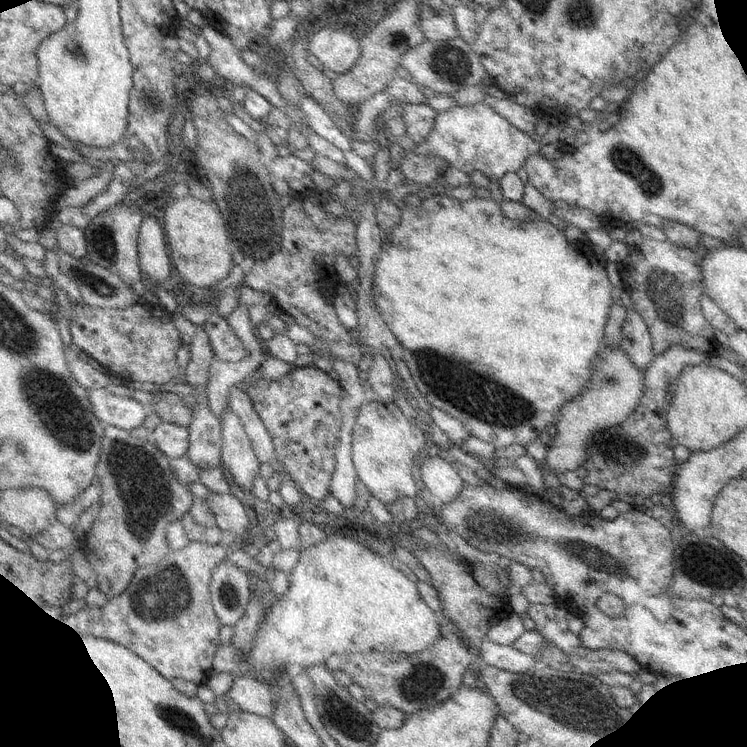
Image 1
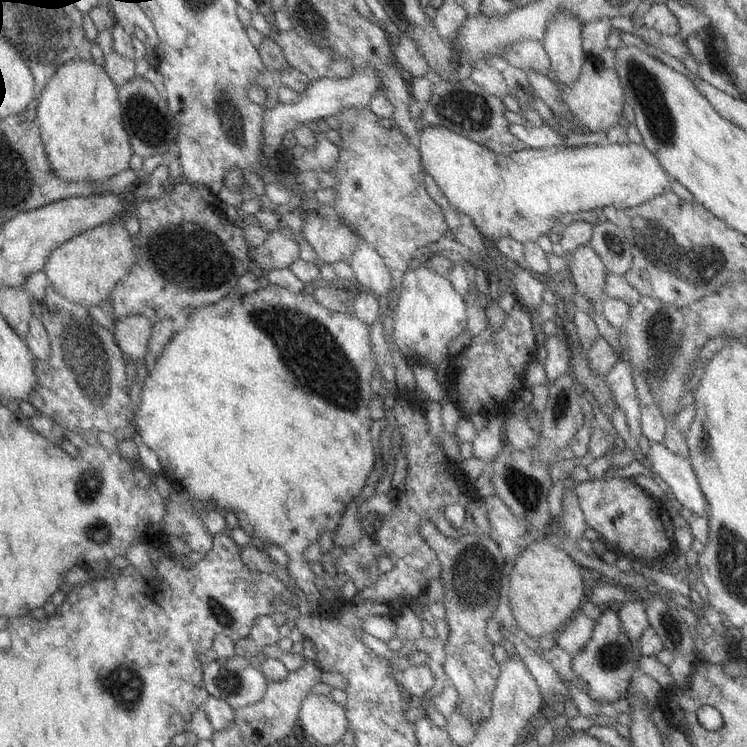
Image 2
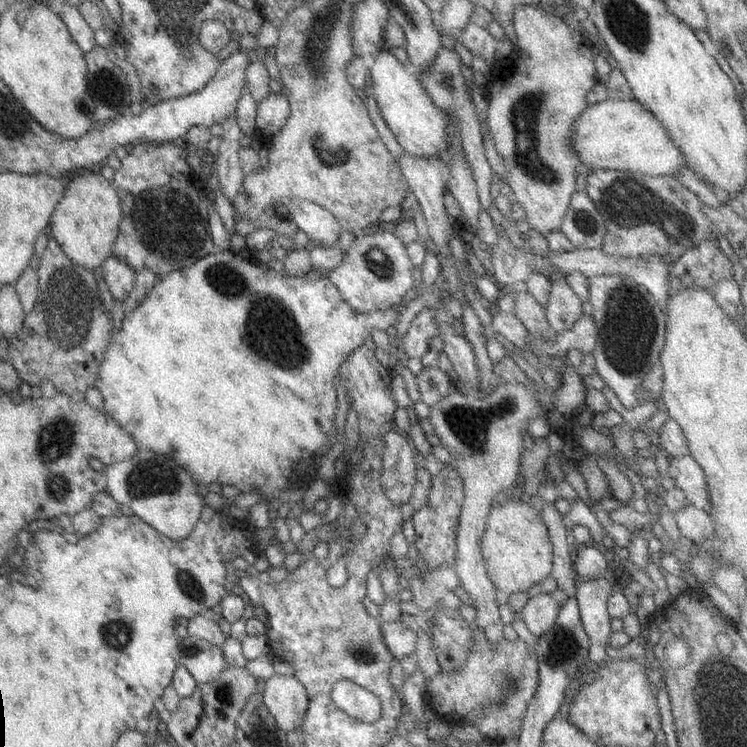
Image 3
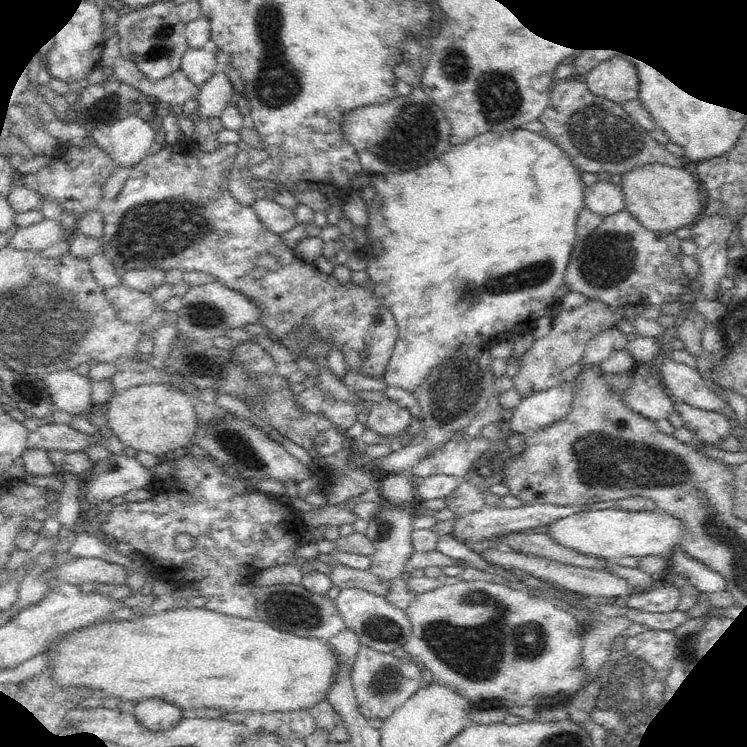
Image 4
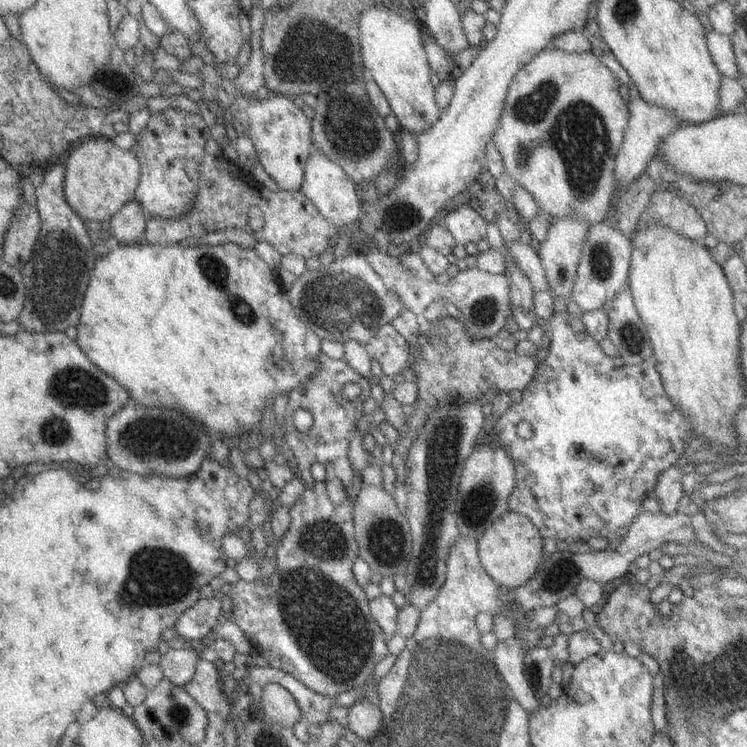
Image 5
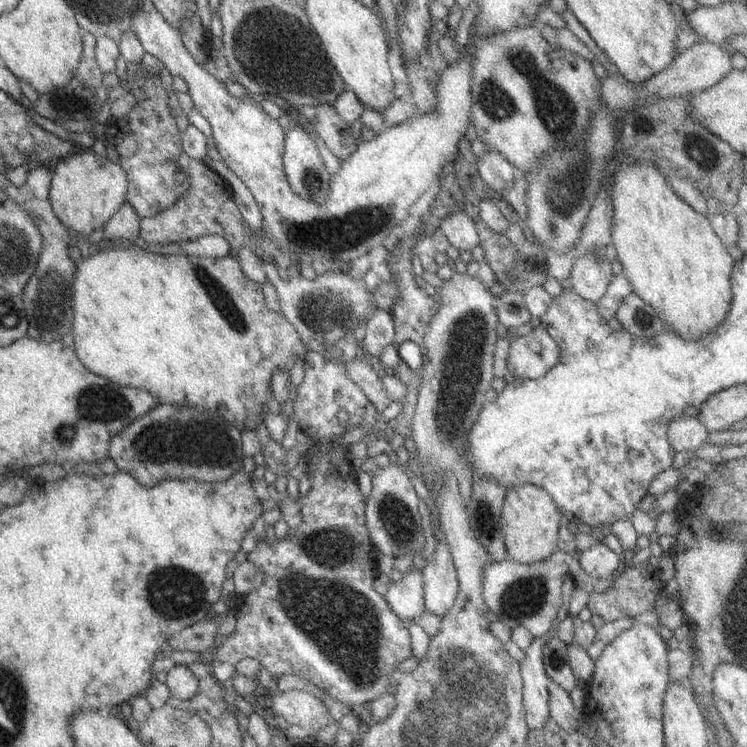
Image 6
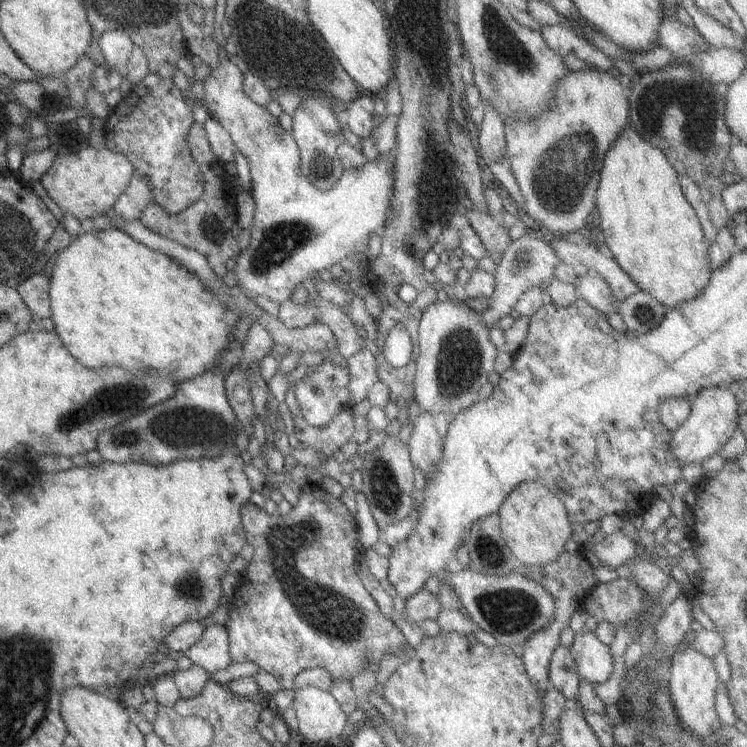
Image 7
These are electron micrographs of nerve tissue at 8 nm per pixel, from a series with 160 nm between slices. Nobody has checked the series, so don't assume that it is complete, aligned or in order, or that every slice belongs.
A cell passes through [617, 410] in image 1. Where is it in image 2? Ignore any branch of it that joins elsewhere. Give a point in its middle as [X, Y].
[279, 252]

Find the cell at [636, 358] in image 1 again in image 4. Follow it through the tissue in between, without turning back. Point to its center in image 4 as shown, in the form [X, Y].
[604, 198]

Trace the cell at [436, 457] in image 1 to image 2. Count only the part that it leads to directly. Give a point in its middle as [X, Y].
[369, 269]

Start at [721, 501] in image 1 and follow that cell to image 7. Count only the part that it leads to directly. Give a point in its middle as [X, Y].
[46, 26]

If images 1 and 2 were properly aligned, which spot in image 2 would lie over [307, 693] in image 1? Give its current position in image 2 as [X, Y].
[554, 132]

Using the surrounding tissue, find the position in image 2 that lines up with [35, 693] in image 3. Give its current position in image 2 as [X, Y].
[47, 732]

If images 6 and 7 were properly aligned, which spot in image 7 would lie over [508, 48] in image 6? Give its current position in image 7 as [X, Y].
[515, 48]

